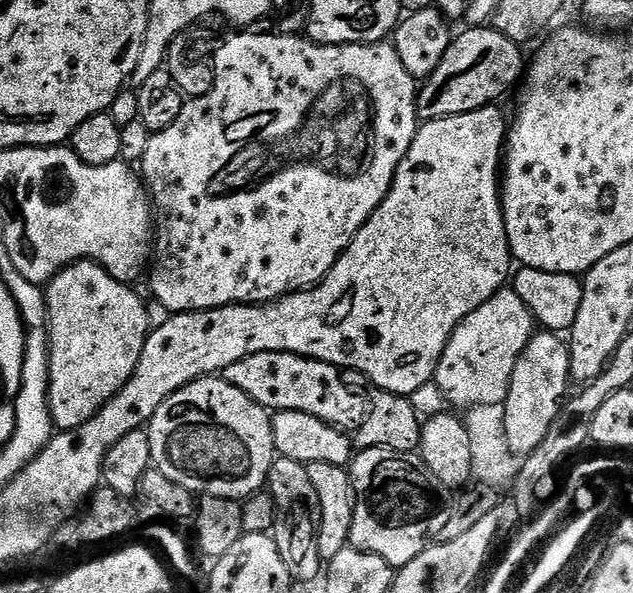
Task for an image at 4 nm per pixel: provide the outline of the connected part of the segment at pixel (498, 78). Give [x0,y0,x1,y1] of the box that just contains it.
[417,27,523,122]

